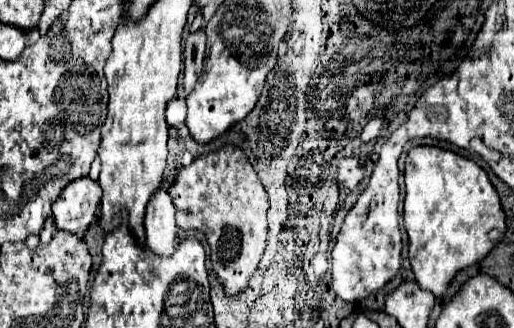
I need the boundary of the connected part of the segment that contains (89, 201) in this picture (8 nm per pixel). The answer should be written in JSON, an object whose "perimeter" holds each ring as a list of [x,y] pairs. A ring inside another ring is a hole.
{"perimeter":[[[89,176],[65,186],[53,204],[53,218],[57,228],[73,234],[87,230],[87,226],[95,220],[101,194],[101,186]]]}

